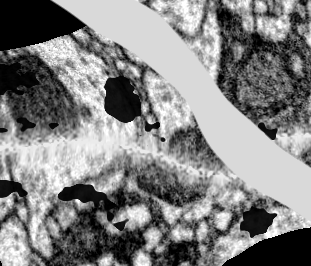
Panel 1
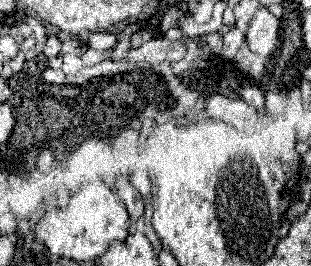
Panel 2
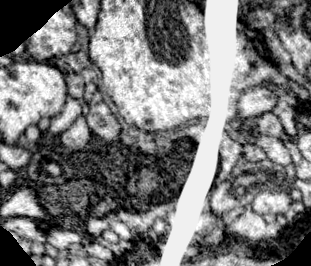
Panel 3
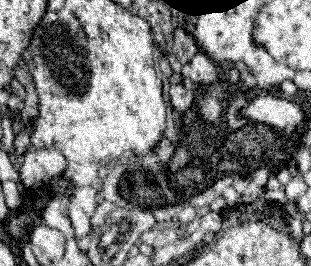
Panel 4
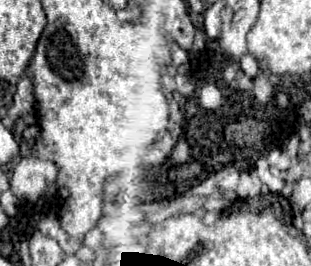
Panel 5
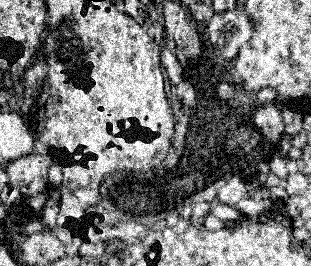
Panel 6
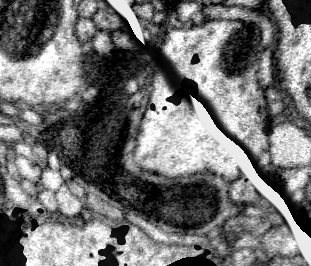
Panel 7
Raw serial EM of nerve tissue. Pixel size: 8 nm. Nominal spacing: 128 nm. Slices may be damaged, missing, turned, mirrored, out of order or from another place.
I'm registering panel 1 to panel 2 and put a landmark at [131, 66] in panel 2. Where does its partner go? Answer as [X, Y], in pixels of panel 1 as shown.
[193, 208]

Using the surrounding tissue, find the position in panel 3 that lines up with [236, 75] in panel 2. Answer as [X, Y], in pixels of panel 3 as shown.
[267, 134]

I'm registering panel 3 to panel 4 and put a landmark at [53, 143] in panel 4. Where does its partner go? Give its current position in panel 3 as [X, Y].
[245, 79]

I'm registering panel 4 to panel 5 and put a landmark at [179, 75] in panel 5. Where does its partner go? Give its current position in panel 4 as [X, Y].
[179, 84]

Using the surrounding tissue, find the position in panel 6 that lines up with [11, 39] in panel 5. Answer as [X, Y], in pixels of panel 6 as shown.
[11, 30]

